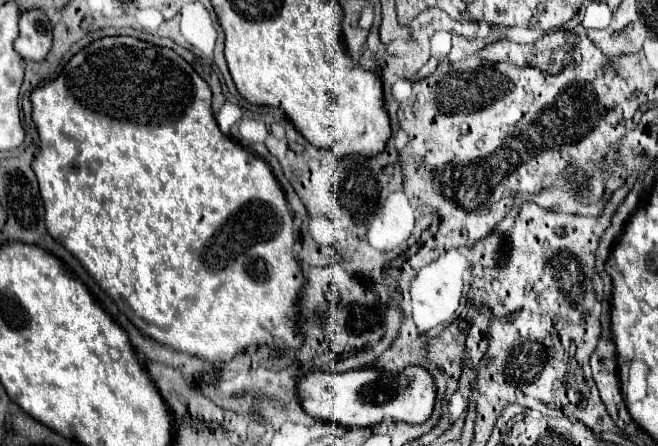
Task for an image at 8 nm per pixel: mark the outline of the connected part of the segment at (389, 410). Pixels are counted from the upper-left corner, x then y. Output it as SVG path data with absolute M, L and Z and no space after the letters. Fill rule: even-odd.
M421 365L403 367L397 375L375 367L361 367L343 373L309 373L299 379L299 399L303 409L323 421L343 423L351 429L371 427L383 421L425 423L435 407L437 385Z

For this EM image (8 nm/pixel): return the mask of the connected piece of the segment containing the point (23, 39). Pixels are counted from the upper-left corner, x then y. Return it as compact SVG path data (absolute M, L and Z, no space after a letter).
M39 9L25 11L19 19L19 37L15 49L25 61L43 61L51 49L51 21Z

